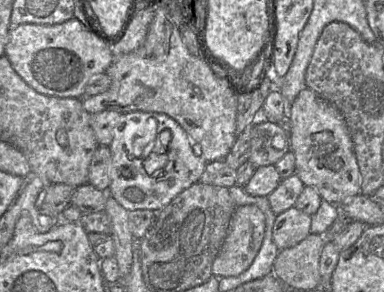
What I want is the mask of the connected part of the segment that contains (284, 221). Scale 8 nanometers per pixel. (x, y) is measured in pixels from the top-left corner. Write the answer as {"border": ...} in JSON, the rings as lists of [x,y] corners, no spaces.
{"border":[[[292,207],[276,217],[272,239],[280,250],[291,248],[311,234],[312,216]]]}

